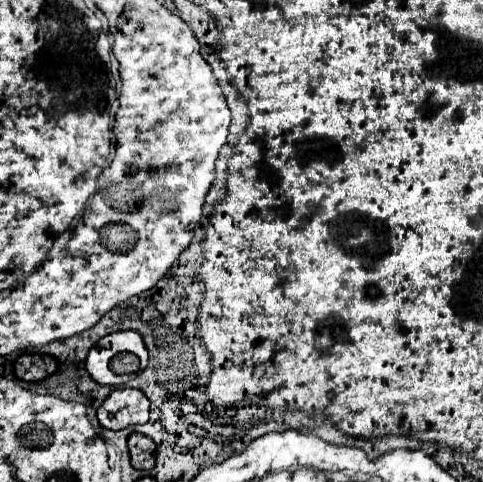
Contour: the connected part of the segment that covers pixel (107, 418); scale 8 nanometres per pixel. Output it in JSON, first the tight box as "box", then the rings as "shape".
{"box":[98,389,150,431],"shape":[[[114,389],[98,409],[98,421],[102,427],[120,431],[130,425],[148,421],[150,401],[138,389]]]}

